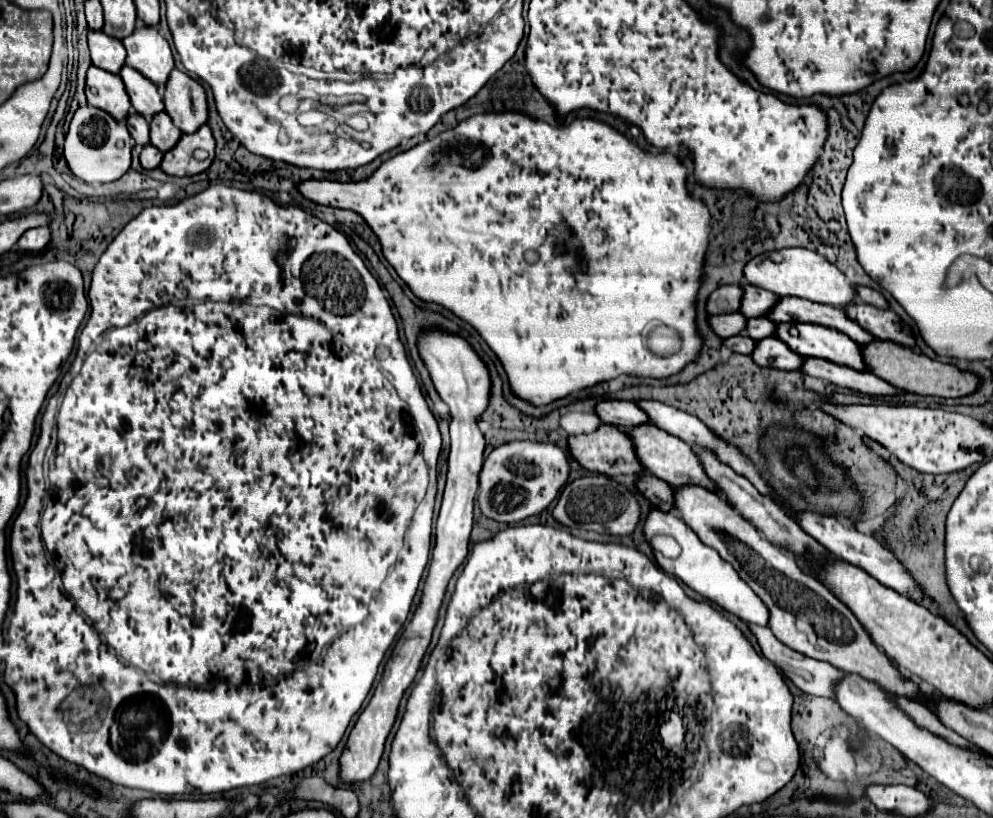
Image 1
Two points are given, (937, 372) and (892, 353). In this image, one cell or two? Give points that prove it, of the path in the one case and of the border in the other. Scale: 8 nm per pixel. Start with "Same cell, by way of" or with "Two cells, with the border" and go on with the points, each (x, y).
Same cell, by way of (915, 369)

